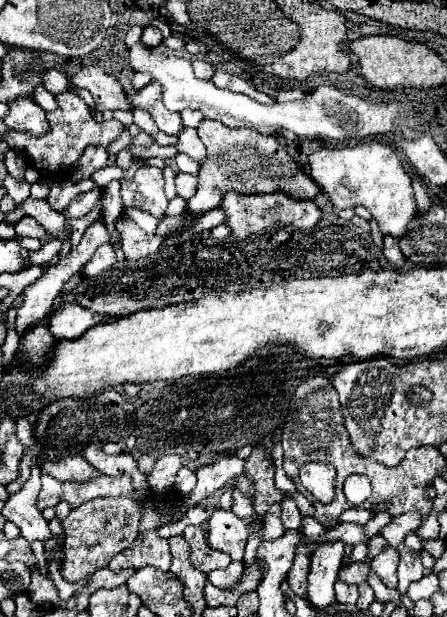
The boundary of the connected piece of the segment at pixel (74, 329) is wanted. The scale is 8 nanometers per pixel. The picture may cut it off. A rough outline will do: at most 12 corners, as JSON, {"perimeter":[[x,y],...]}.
{"perimeter":[[65,303],[49,317],[49,331],[61,339],[81,337],[109,315]]}

